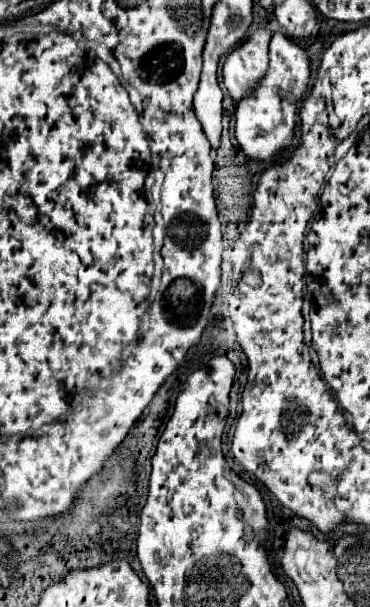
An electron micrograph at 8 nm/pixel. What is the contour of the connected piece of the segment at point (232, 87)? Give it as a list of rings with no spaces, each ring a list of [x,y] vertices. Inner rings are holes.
[[[269,30],[253,32],[239,48],[227,54],[223,64],[223,80],[235,104],[259,84],[269,66]]]

